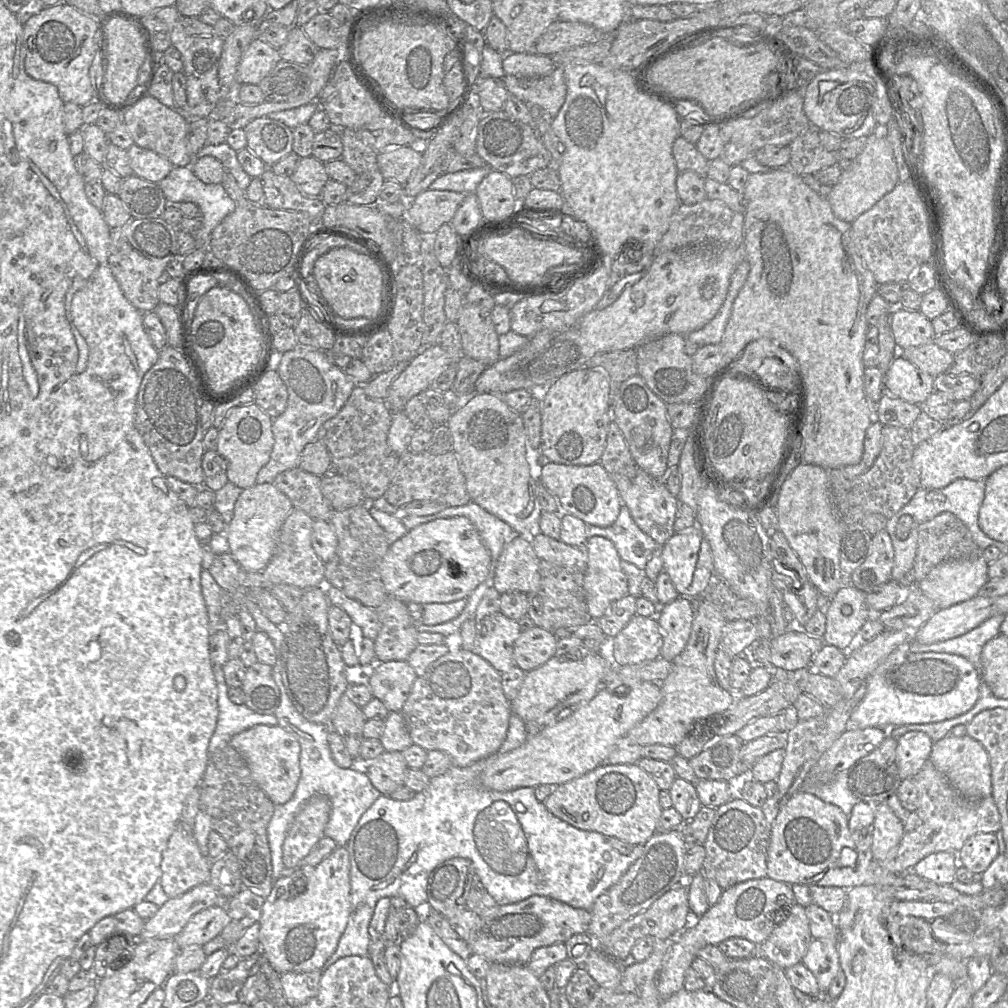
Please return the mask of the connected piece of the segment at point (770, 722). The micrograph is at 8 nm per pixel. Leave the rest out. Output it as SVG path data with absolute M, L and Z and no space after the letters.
M794 708L786 710L771 716L758 717L742 727L736 735L748 742L766 734L787 733L799 721Z

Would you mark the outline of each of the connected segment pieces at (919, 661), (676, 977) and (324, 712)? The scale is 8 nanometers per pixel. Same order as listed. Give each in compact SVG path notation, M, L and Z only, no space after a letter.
M908 643L903 646L895 649L891 652L872 672L869 676L865 688L865 692L861 701L857 706L852 710L849 717L850 727L856 728L867 728L867 727L881 727L881 728L891 728L901 725L910 725L910 724L927 724L940 722L946 719L954 718L958 715L961 715L968 710L970 710L976 701L979 698L979 686L982 681L980 671L974 667L974 665L968 661L966 658L950 653L935 653L935 652L926 652L926 653L914 653L908 649Z
M767 876L723 889L718 901L709 906L698 923L694 927L686 927L673 939L658 974L657 989L661 1001L684 988L686 970L698 957L697 953L701 948L706 945L718 945L732 937L744 938L755 945L761 945L769 937L777 922L780 922L778 919L779 915L782 915L782 910L785 906L791 906L794 901L791 885Z
M313 587L303 590L303 595L295 612L288 614L287 622L277 625L284 633L284 639L277 653L281 669L282 681L288 697L295 709L308 721L317 724L329 724L341 696L349 686L345 676L345 664L340 646L332 638L328 611L331 606L328 595L323 587Z

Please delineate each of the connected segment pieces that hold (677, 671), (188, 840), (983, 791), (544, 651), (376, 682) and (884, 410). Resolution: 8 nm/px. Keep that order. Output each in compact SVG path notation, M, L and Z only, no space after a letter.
M693 600L695 617L691 634L684 650L672 660L671 672L660 683L661 701L626 735L641 746L660 744L675 748L686 736L711 722L707 721L708 718L727 710L738 697L720 686L714 670L716 651L727 620L711 603Z
M179 821L162 853L160 883L169 898L176 898L190 889L209 882L212 861L202 855L193 836L193 826Z
M948 734L934 742L929 759L963 796L981 799L992 795L991 766L988 752L979 741L968 734L960 737Z
M541 627L522 631L514 643L513 660L524 672L529 672L555 656L556 636Z
M393 660L380 663L368 685L373 697L379 699L390 712L400 712L417 677L407 661Z
M885 392L877 407L875 420L885 425L910 429L921 414L921 405L909 403Z

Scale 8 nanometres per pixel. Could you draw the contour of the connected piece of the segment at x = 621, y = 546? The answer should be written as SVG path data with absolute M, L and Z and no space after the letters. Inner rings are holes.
M622 504L616 521L608 527L597 527L586 524L587 539L592 536L602 536L610 540L622 561L634 564L644 571L649 558L659 546L650 536L645 534L634 522L626 505ZM642 544L644 552L638 556L633 547Z

